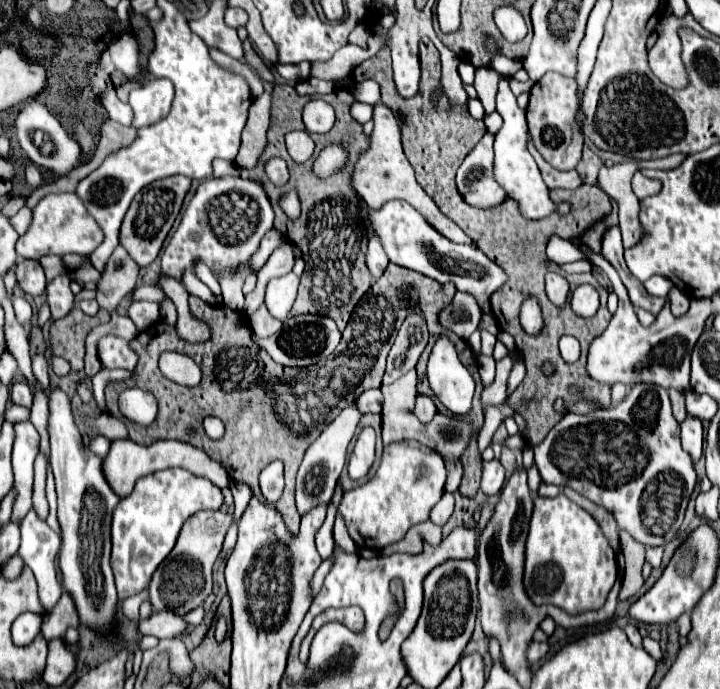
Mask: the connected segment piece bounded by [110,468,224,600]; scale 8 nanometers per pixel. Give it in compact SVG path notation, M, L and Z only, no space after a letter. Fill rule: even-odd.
M168 468L168 470L160 470L160 472L154 472L154 474L148 474L148 476L140 478L136 482L132 494L118 502L112 516L110 564L114 576L116 576L118 598L124 600L128 596L136 596L142 590L146 590L154 570L160 566L160 562L174 548L174 542L180 534L180 528L182 528L184 520L190 518L192 514L200 512L200 510L218 510L222 506L222 502L224 502L224 496L222 496L222 492L216 484L212 484L208 478L196 476L196 474L192 474L188 470L182 470L182 468Z

